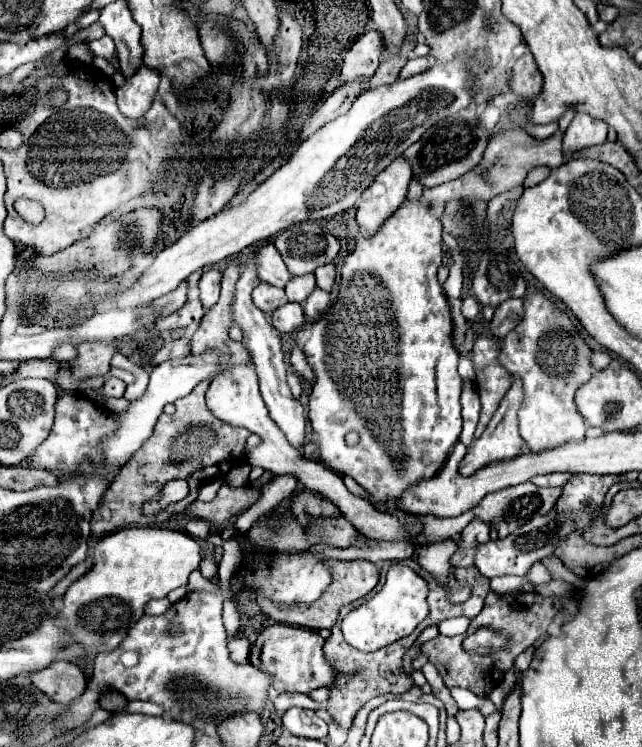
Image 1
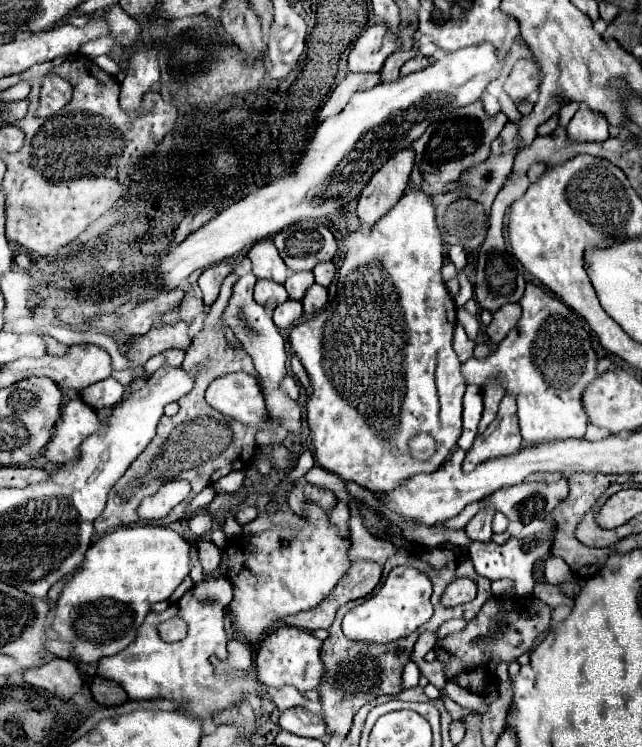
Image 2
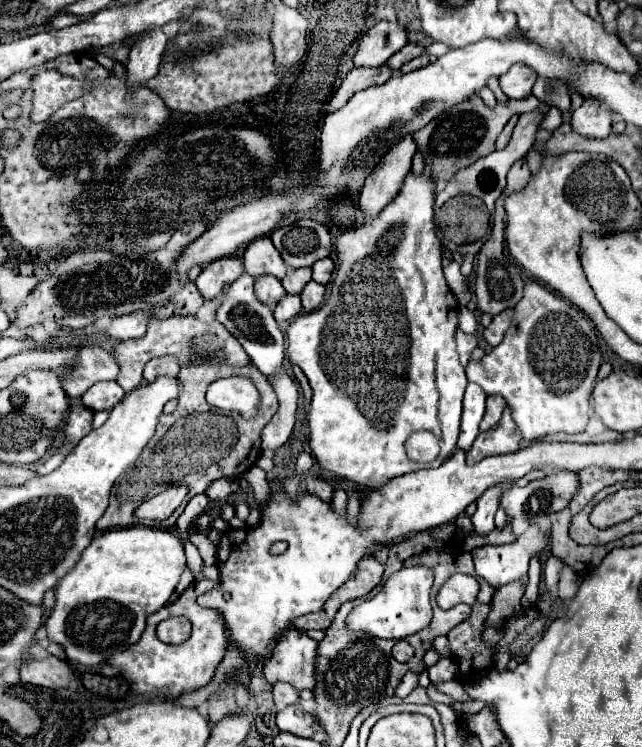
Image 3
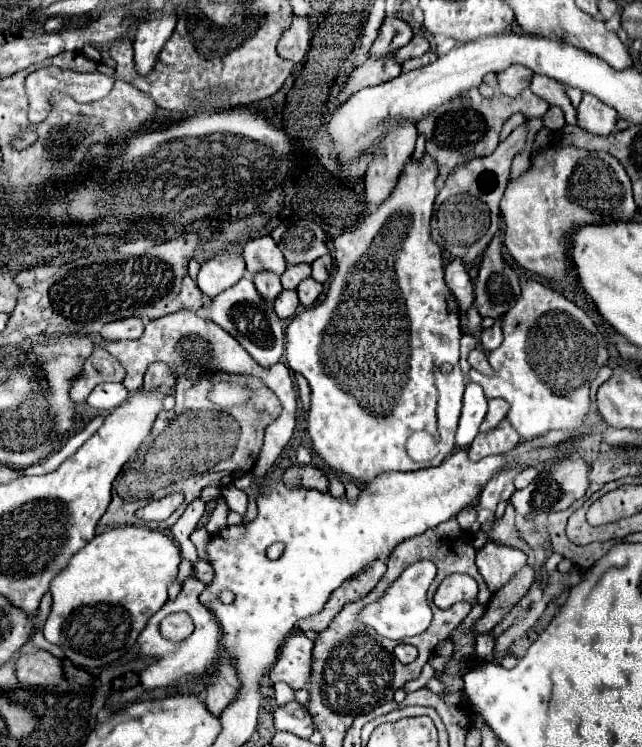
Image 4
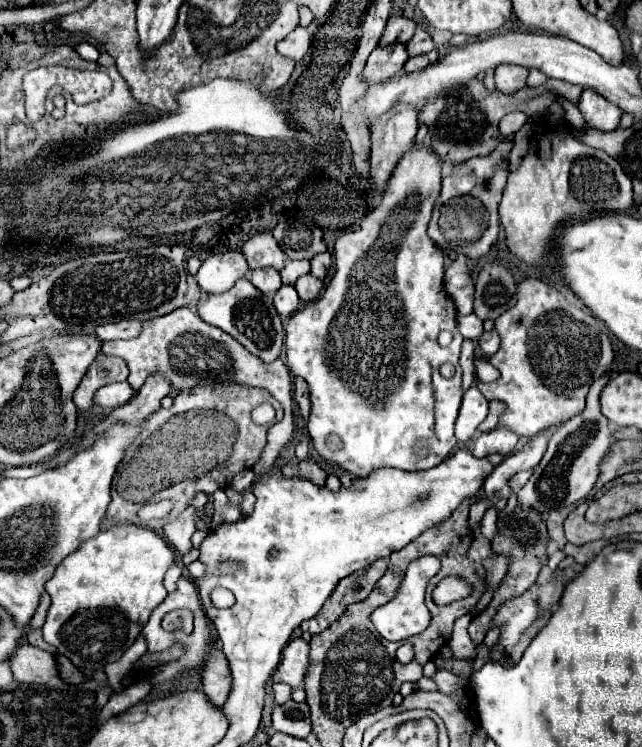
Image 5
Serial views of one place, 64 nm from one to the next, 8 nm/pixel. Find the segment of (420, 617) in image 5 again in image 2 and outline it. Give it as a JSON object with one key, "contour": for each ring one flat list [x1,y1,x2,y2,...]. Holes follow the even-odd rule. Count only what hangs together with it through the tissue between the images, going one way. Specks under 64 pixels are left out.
{"contour":[[398,566,388,574,386,582,378,588,376,594,372,594,368,600,358,604,344,616,342,630,350,640,358,642,366,640,386,644,406,638,422,624,426,624,428,618,432,618,430,594,432,594,432,582,424,572,410,566]]}

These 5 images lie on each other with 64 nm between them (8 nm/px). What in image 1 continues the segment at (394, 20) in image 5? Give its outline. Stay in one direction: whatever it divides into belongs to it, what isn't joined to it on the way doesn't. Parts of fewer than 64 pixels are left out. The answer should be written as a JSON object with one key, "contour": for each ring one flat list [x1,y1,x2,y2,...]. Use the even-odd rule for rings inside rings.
{"contour":[[370,30,364,36,360,36,352,48,344,56,344,64,340,70,342,82,356,80,358,76,374,76,382,54,386,52,384,38,380,38,380,32]]}

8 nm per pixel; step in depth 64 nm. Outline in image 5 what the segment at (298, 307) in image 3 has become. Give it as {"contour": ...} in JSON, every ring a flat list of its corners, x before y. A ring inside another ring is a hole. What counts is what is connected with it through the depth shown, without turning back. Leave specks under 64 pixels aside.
{"contour":[[282,284,282,288,274,296,274,306,276,306,278,314,290,316,292,312,296,312,298,304,300,304,300,298,298,298,296,288,290,284]]}

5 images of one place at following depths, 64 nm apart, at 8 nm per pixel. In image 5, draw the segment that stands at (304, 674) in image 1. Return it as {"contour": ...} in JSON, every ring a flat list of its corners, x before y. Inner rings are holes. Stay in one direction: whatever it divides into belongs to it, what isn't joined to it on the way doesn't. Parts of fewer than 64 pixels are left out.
{"contour":[[302,638,288,642,286,648,282,650,282,660,272,674,272,680,286,682,290,686,300,684,304,680,306,666,308,666,308,650,310,650,310,646]]}

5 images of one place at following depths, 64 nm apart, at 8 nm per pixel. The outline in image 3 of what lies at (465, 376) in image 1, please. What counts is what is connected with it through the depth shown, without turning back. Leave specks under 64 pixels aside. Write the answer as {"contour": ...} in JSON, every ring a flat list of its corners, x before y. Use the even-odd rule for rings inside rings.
{"contour":[[538,282,524,286,524,298,514,306,512,324,500,346,492,348,480,362,470,362,466,366,468,382,476,382,484,388,488,396,500,394,512,408,512,418,522,432,524,442,534,442,546,434,584,432,590,418,590,398,594,380,602,360,598,346,598,330,594,334,592,320,578,308,574,308,566,298,552,294]]}

